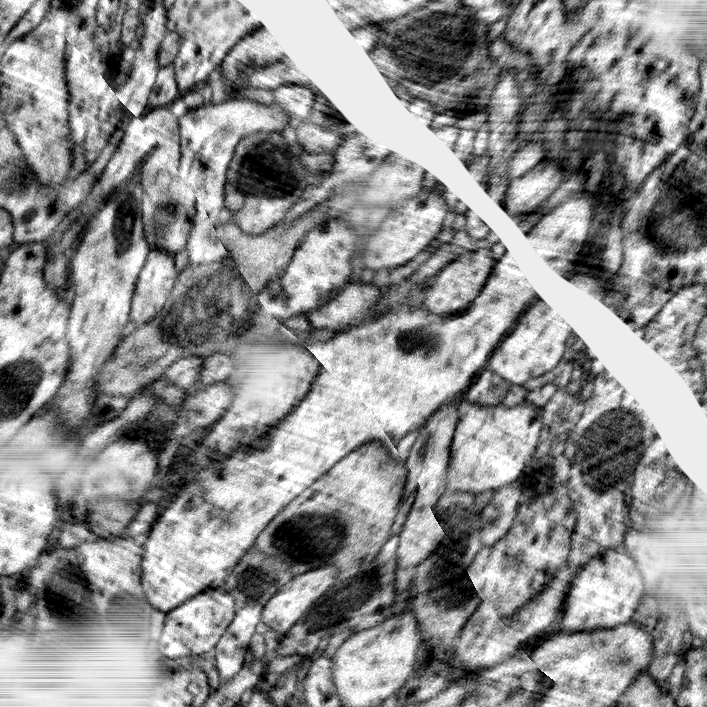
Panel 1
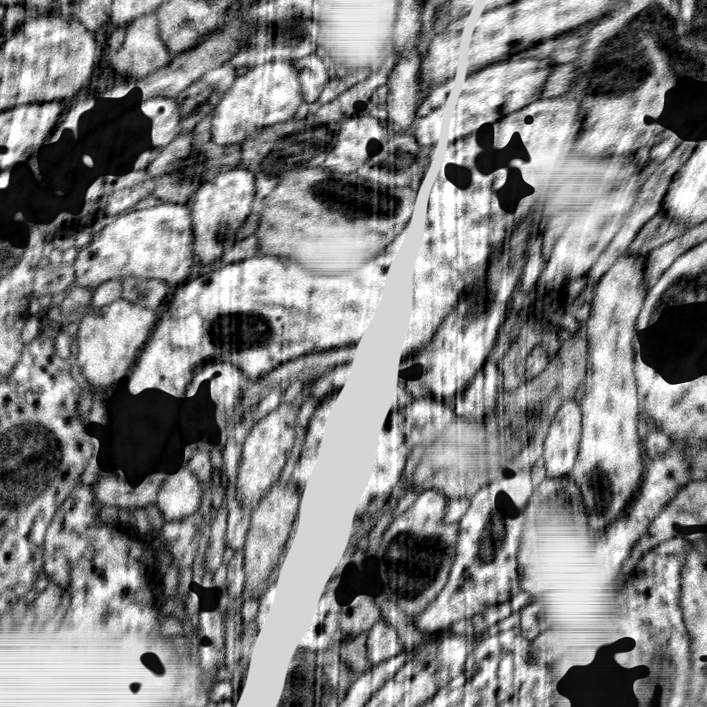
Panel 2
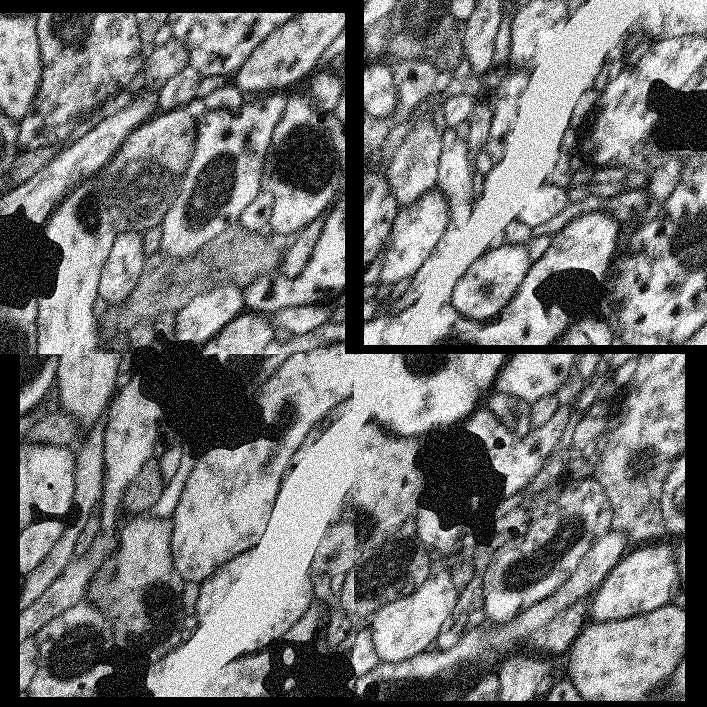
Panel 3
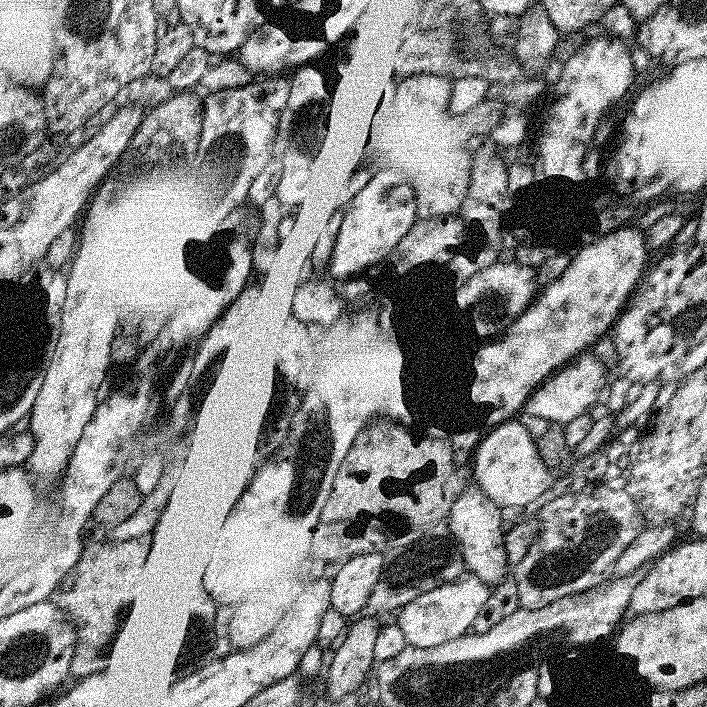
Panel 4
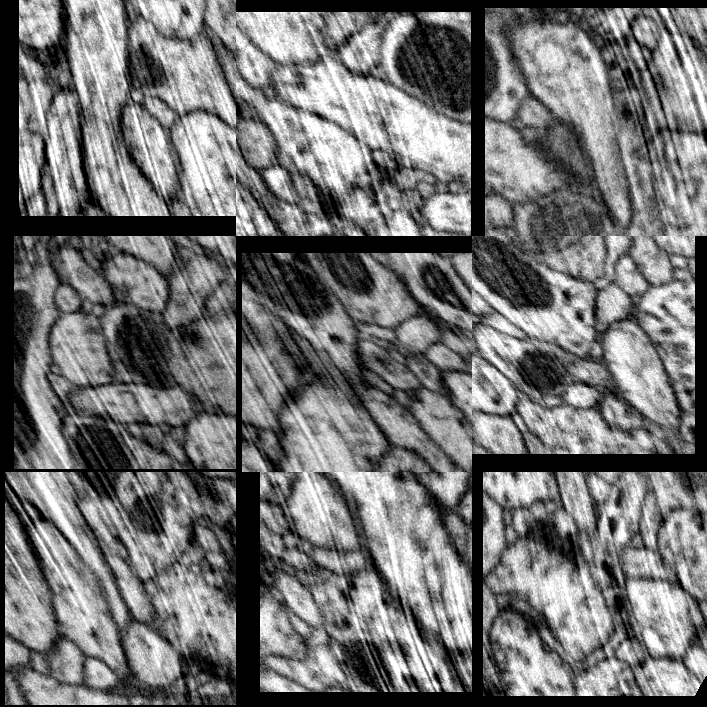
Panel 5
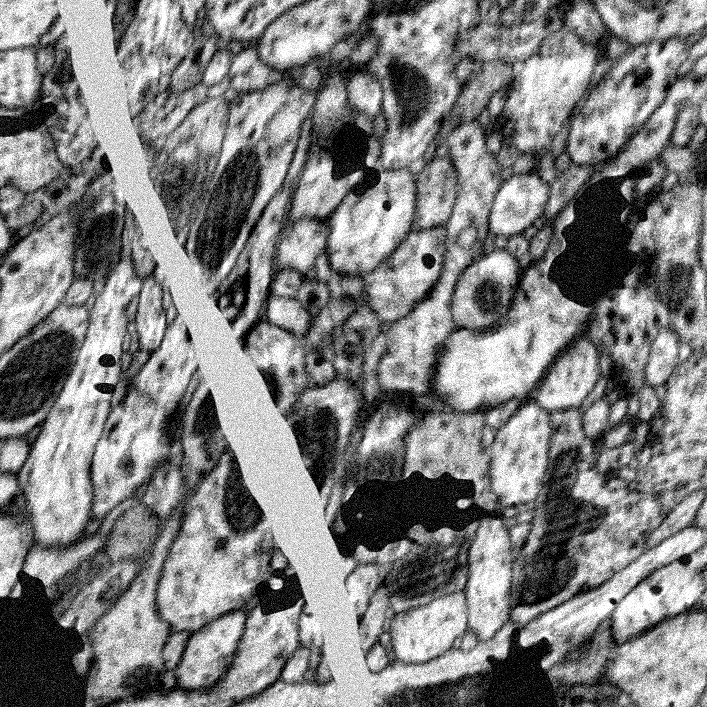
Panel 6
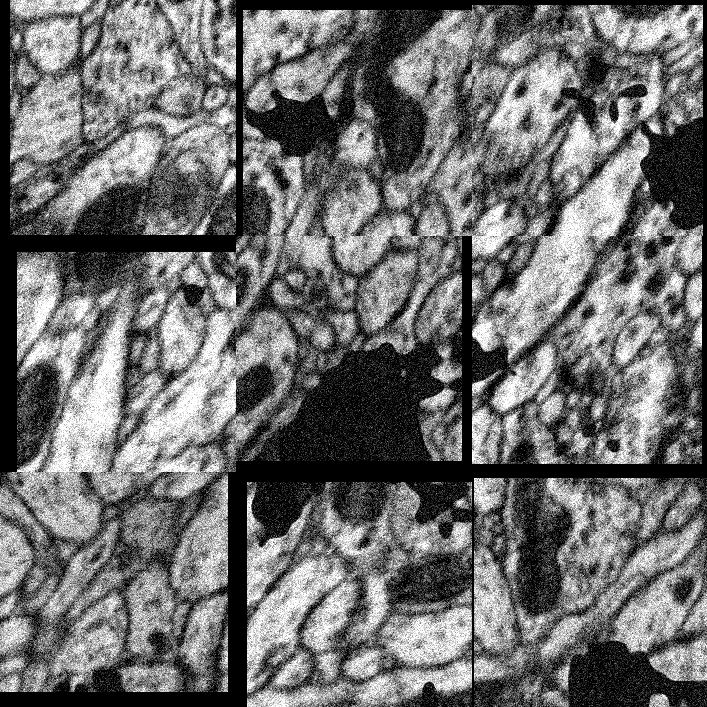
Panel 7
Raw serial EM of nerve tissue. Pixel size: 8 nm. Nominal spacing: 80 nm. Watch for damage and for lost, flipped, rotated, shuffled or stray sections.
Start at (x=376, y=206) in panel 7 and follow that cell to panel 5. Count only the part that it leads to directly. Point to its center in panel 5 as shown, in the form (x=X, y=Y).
(x=535, y=367)

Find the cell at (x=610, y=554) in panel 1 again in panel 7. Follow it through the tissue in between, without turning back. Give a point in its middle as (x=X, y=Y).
(x=656, y=615)

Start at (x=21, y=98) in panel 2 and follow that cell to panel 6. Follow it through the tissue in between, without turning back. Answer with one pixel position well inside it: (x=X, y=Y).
(x=664, y=672)

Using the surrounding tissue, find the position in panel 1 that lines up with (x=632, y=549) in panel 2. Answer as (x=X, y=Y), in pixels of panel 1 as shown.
(x=102, y=169)

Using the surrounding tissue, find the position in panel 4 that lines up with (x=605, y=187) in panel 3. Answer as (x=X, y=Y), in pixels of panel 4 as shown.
(x=627, y=216)

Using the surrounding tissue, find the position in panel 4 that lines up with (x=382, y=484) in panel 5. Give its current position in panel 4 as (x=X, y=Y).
(x=527, y=348)

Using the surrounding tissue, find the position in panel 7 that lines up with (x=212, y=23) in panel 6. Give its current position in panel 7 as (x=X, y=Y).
(x=206, y=59)

